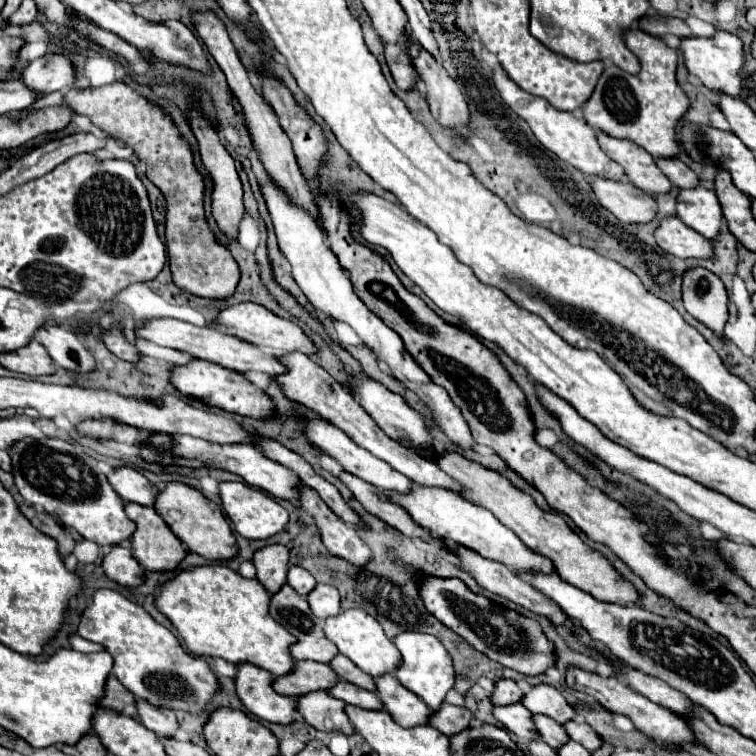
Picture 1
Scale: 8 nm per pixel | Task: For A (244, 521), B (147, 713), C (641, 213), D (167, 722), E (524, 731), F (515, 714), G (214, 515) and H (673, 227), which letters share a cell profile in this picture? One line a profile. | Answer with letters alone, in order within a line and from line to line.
A
B D
C
E F
G
H

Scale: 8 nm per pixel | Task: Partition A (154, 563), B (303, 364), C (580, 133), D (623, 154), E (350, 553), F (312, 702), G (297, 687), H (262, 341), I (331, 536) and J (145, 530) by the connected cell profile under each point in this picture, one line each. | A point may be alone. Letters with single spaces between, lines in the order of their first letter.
A J
B
C
D
E I
F
G
H

